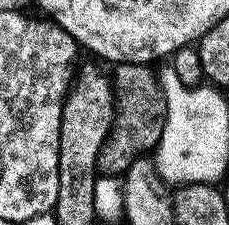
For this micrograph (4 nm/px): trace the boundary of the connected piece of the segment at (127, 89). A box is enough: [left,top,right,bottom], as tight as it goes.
[98,64,166,177]

